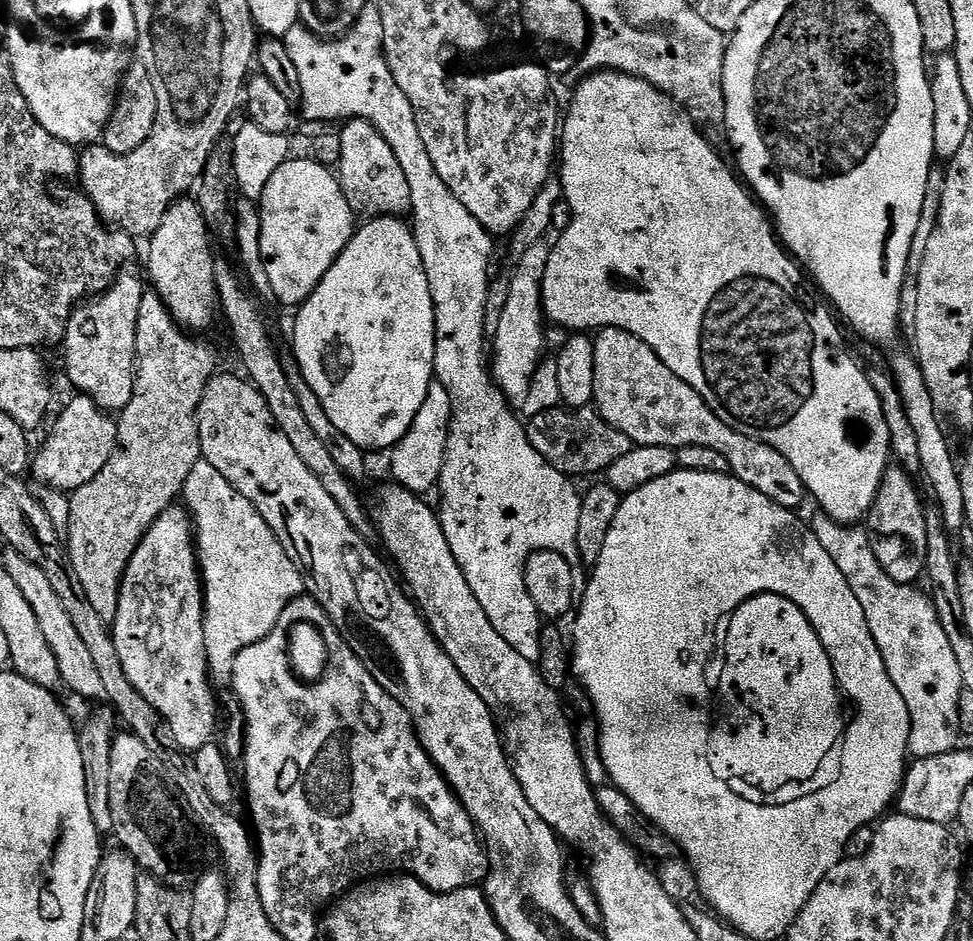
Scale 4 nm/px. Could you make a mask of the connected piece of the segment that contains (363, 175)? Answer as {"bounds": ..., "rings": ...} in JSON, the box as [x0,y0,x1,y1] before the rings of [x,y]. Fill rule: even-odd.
{"bounds":[338,119,412,218],"rings":[[[350,119],[339,129],[341,140],[341,158],[338,165],[338,179],[344,197],[357,213],[365,212],[365,217],[375,218],[377,216],[403,217],[412,207],[412,191],[406,174],[402,174],[402,166],[383,138],[379,130],[368,120]]]}

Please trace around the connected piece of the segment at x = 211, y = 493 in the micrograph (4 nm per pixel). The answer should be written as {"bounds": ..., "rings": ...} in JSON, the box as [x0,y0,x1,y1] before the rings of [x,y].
{"bounds":[183,458,306,665],"rings":[[[201,458],[194,466],[190,478],[184,484],[183,503],[194,521],[194,543],[198,549],[198,563],[202,569],[204,586],[204,637],[208,646],[208,659],[213,665],[231,665],[238,653],[251,644],[267,638],[280,620],[282,613],[289,611],[289,604],[306,592],[304,573],[296,561],[291,560],[283,544],[272,532],[270,525],[256,513],[256,508],[235,486],[226,482]]]}

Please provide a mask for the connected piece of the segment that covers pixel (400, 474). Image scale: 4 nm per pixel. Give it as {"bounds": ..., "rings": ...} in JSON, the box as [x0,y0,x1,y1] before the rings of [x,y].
{"bounds":[391,382,452,495],"rings":[[[434,382],[427,392],[426,400],[403,439],[391,449],[392,472],[401,487],[416,495],[437,487],[441,470],[444,468],[445,450],[448,448],[448,432],[452,423],[452,403],[449,392]]]}

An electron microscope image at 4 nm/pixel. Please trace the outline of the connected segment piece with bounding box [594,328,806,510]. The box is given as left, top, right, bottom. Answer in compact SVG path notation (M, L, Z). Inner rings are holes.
M601 328L595 333L594 339L594 408L606 423L622 430L622 434L629 436L636 446L668 447L675 450L702 446L718 450L728 457L731 471L737 480L746 482L754 490L766 494L766 498L770 498L775 504L793 510L799 509L804 496L806 500L806 489L794 466L790 466L790 462L781 452L774 450L769 444L762 443L761 440L745 436L728 421L718 418L716 411L700 397L698 390L682 382L682 378L678 378L674 370L670 370L660 361L653 348L646 346L646 342L642 342L625 328Z

